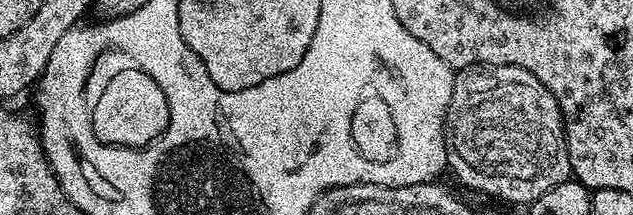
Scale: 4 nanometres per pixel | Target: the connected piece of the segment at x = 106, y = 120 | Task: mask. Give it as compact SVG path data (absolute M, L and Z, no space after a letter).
M127 67L117 69L109 77L112 86L108 87L106 93L102 93L98 102L92 106L92 122L96 125L100 138L110 141L113 147L147 147L158 140L161 133L168 128L169 103L154 78L150 78L140 68Z

